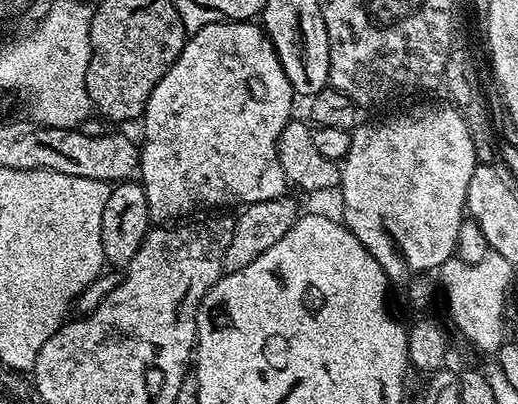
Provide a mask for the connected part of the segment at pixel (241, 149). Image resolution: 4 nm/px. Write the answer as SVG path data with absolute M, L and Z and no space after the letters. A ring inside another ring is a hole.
M222 21L205 25L199 32L192 34L184 43L181 53L175 58L174 65L155 83L147 104L143 106L141 116L141 150L139 153L138 178L143 184L145 201L149 205L149 213L156 224L163 225L175 221L178 215L187 215L194 207L235 207L278 199L288 190L289 184L281 169L281 161L277 153L277 145L285 125L292 122L291 99L293 92L289 85L289 77L285 77L285 69L281 69L279 58L271 39L262 26L255 21Z

